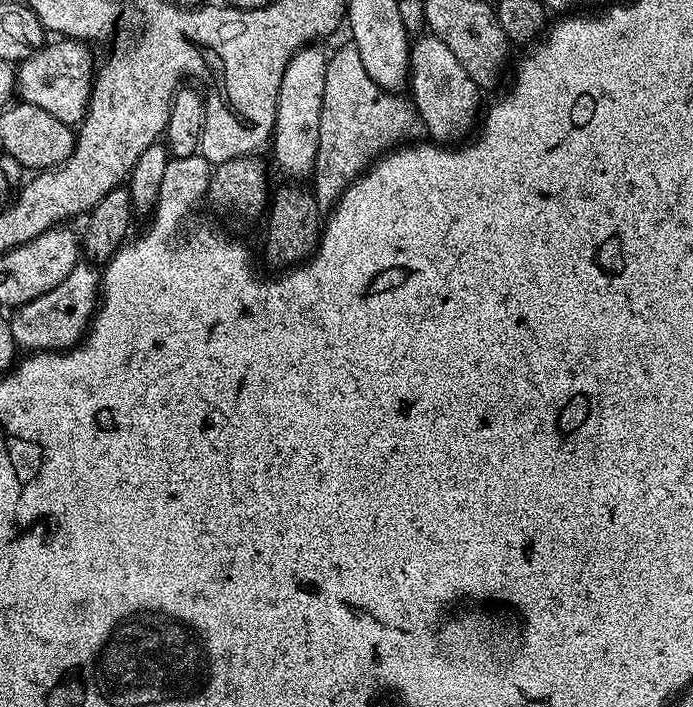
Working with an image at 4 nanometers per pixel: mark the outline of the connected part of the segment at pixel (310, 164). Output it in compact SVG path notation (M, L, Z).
M314 44L300 48L287 63L279 86L272 145L274 144L274 158L281 172L290 180L307 179L316 165L319 119L328 65L327 53L318 48L320 47Z

